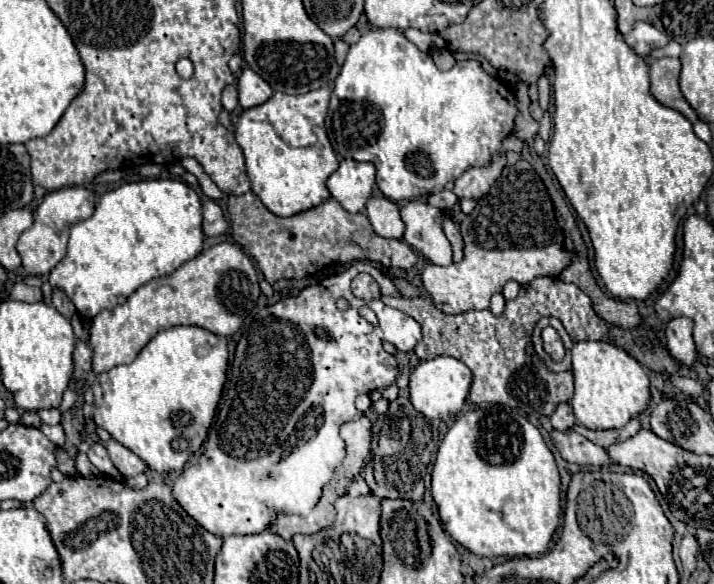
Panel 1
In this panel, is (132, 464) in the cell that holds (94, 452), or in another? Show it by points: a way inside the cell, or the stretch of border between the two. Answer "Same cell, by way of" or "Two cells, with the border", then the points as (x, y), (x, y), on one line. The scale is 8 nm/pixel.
Two cells, with the border (105, 443), (105, 448), (108, 449), (115, 468), (124, 476), (124, 479)

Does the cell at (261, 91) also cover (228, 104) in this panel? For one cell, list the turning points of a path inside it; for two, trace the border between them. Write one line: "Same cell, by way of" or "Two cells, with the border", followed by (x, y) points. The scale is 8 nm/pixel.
Two cells, with the border (237, 86), (239, 93), (239, 108)

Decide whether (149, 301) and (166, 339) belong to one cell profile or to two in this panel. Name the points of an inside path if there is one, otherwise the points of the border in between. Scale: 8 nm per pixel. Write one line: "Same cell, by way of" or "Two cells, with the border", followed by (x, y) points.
Two cells, with the border (133, 361), (139, 355), (139, 352), (151, 341), (151, 338), (156, 336), (161, 330), (168, 330), (180, 325), (193, 325), (204, 328)

